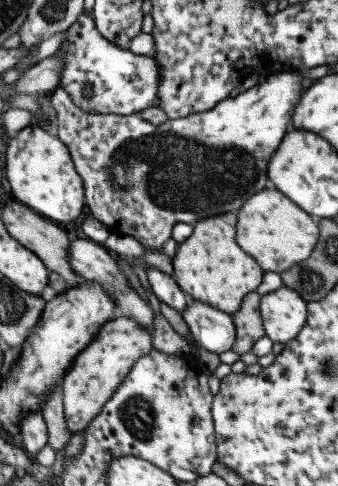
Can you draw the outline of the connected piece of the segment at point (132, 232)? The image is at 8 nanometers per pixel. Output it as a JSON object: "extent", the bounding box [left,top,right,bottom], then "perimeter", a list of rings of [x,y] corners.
{"extent":[48,70,304,278],"perimeter":[[[295,70],[281,71],[280,73],[272,73],[261,77],[259,82],[251,88],[239,93],[235,97],[227,97],[220,100],[214,107],[203,112],[195,112],[184,116],[183,118],[167,119],[163,124],[153,125],[146,120],[143,120],[137,114],[119,115],[119,114],[91,114],[83,112],[77,108],[68,97],[68,94],[61,88],[56,87],[49,92],[48,104],[54,110],[54,134],[67,147],[69,156],[71,157],[75,172],[81,177],[83,185],[84,203],[87,210],[97,219],[100,220],[110,234],[120,234],[135,238],[141,246],[143,246],[143,255],[140,262],[147,267],[160,270],[162,273],[173,278],[171,266],[172,257],[166,257],[159,253],[159,248],[167,239],[171,239],[171,229],[175,223],[193,224],[199,219],[209,218],[209,216],[217,216],[223,212],[233,212],[237,210],[251,194],[255,194],[257,190],[265,188],[267,184],[266,168],[271,154],[280,143],[283,135],[289,130],[292,112],[295,105],[298,104],[304,91],[304,80],[302,74]]]}

